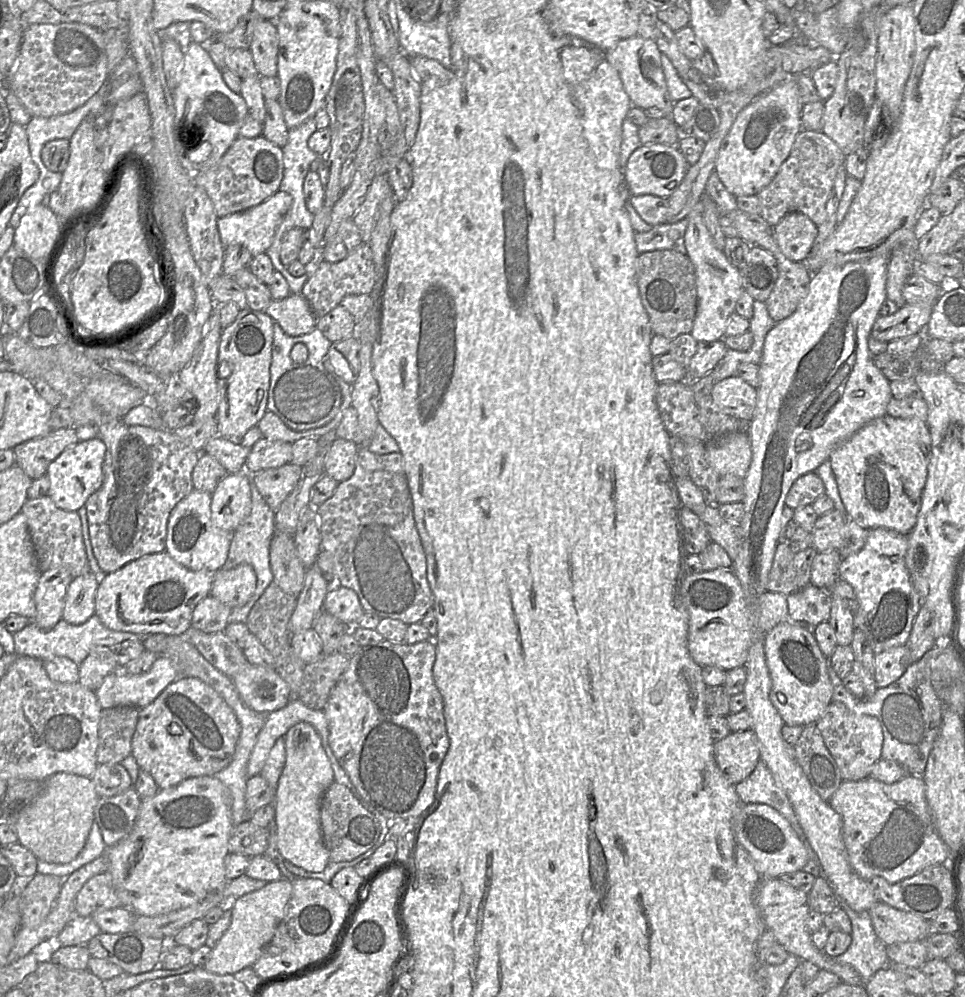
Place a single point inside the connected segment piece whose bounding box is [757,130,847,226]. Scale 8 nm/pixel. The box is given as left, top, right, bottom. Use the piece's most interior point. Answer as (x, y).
(803, 183)

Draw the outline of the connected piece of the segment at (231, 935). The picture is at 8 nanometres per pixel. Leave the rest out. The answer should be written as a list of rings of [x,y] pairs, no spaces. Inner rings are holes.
[[[282,878],[269,882],[262,889],[248,893],[232,902],[230,926],[212,948],[209,959],[203,966],[204,969],[214,974],[233,975],[246,967],[252,967],[283,919],[291,893],[291,881]]]

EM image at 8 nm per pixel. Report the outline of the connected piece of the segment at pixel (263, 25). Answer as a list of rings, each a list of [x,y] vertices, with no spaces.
[[[275,21],[258,22],[249,49],[258,74],[264,77],[276,77],[278,34]]]

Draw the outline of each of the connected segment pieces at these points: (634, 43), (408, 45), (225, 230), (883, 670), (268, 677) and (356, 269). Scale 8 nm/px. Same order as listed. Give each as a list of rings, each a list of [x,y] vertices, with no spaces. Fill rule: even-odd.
[[[634,36],[621,40],[612,50],[608,50],[607,59],[617,70],[623,87],[628,94],[632,107],[664,109],[671,106],[667,84],[661,62],[661,52],[655,41]]]
[[[438,16],[431,23],[417,23],[410,18],[398,18],[398,41],[407,57],[423,56],[437,60],[451,69],[449,17]]]
[[[278,190],[270,198],[254,207],[218,218],[217,228],[223,246],[226,248],[235,244],[242,245],[252,256],[266,253],[272,244],[278,226],[291,205],[291,195]]]
[[[906,645],[889,648],[874,658],[877,688],[887,687],[898,680],[913,663]]]
[[[251,664],[232,681],[243,703],[256,712],[269,714],[290,701],[289,686],[273,668]]]
[[[361,243],[339,262],[318,261],[315,263],[308,272],[308,279],[301,290],[301,295],[309,303],[316,318],[320,318],[338,306],[347,295],[369,295],[375,282],[376,276],[371,249],[367,243]]]

